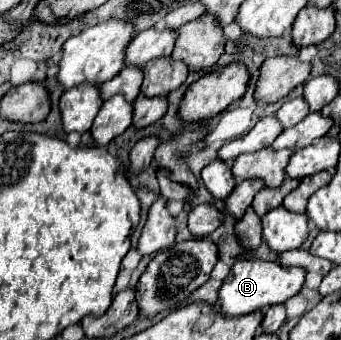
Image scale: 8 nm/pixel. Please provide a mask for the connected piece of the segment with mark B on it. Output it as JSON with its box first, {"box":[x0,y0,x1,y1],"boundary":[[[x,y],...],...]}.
{"box":[221,259,305,315],"boundary":[[[237,259],[231,273],[227,275],[221,291],[221,313],[223,315],[247,315],[259,309],[267,309],[277,303],[285,303],[289,297],[297,295],[305,283],[303,267],[279,267],[279,261],[261,261],[261,259]]]}

